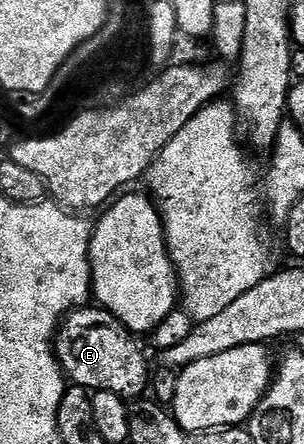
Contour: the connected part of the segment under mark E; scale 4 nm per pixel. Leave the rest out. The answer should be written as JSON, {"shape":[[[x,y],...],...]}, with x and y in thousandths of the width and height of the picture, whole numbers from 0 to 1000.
{"shape":[[[329,689],[230,703],[191,741],[181,791],[217,854],[296,883],[391,887],[418,905],[467,899],[497,865],[497,827],[441,757],[411,732]]]}

